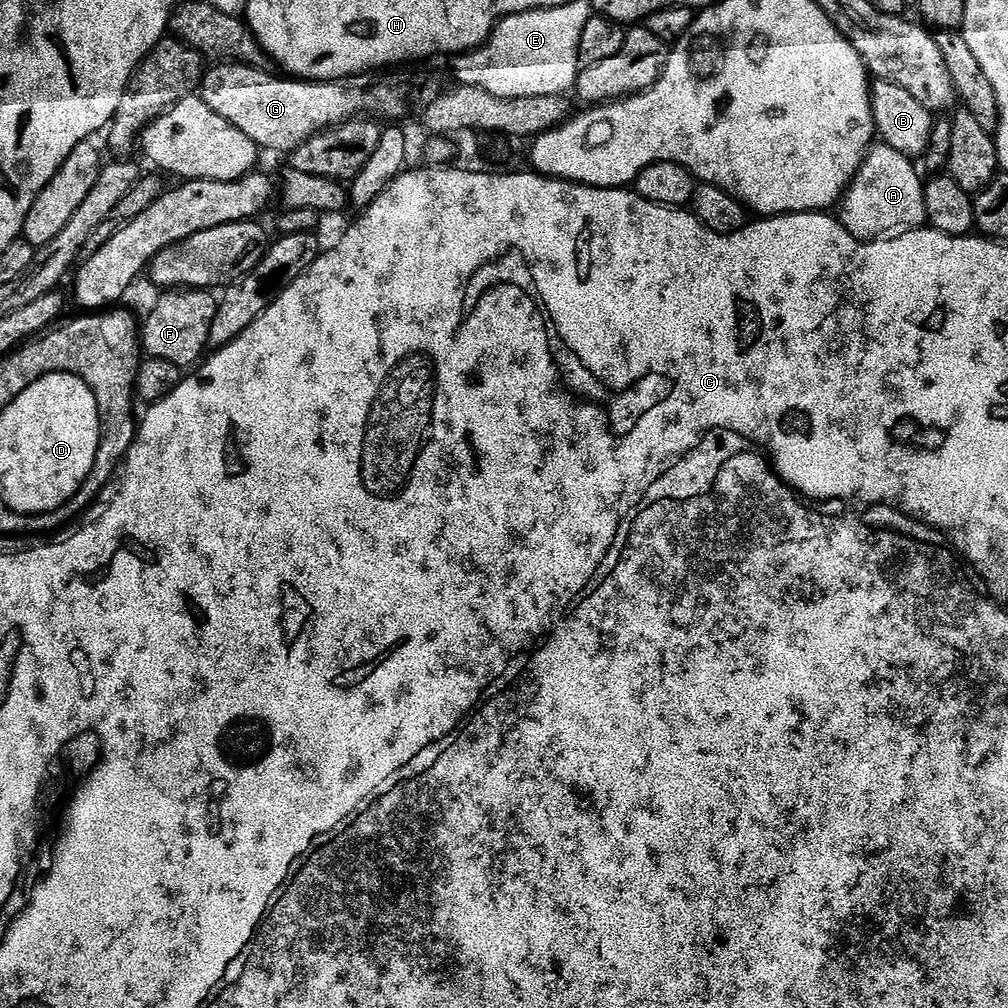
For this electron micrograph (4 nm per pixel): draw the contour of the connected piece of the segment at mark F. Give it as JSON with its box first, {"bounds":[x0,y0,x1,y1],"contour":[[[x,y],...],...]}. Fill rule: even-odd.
{"bounds":[143,288,217,369],"contour":[[[190,288],[165,291],[157,299],[154,312],[143,317],[143,351],[154,358],[166,358],[166,362],[174,362],[183,369],[187,369],[188,364],[195,365],[209,351],[210,326],[214,323],[217,303],[217,297],[208,290]]]}

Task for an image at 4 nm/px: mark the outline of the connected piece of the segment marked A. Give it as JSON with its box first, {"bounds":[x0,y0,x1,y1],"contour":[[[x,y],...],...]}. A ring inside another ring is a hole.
{"bounds":[838,143,927,242],"contour":[[[885,143],[873,147],[864,157],[862,166],[853,176],[852,183],[848,185],[848,190],[844,193],[842,203],[838,208],[840,223],[855,240],[867,242],[884,238],[889,234],[899,233],[901,230],[921,227],[927,221],[926,198],[924,197],[925,181],[920,180],[920,176],[922,177],[921,169],[917,165],[916,169],[912,164],[915,163],[909,157],[898,154],[898,150],[894,150],[889,144]]]}

